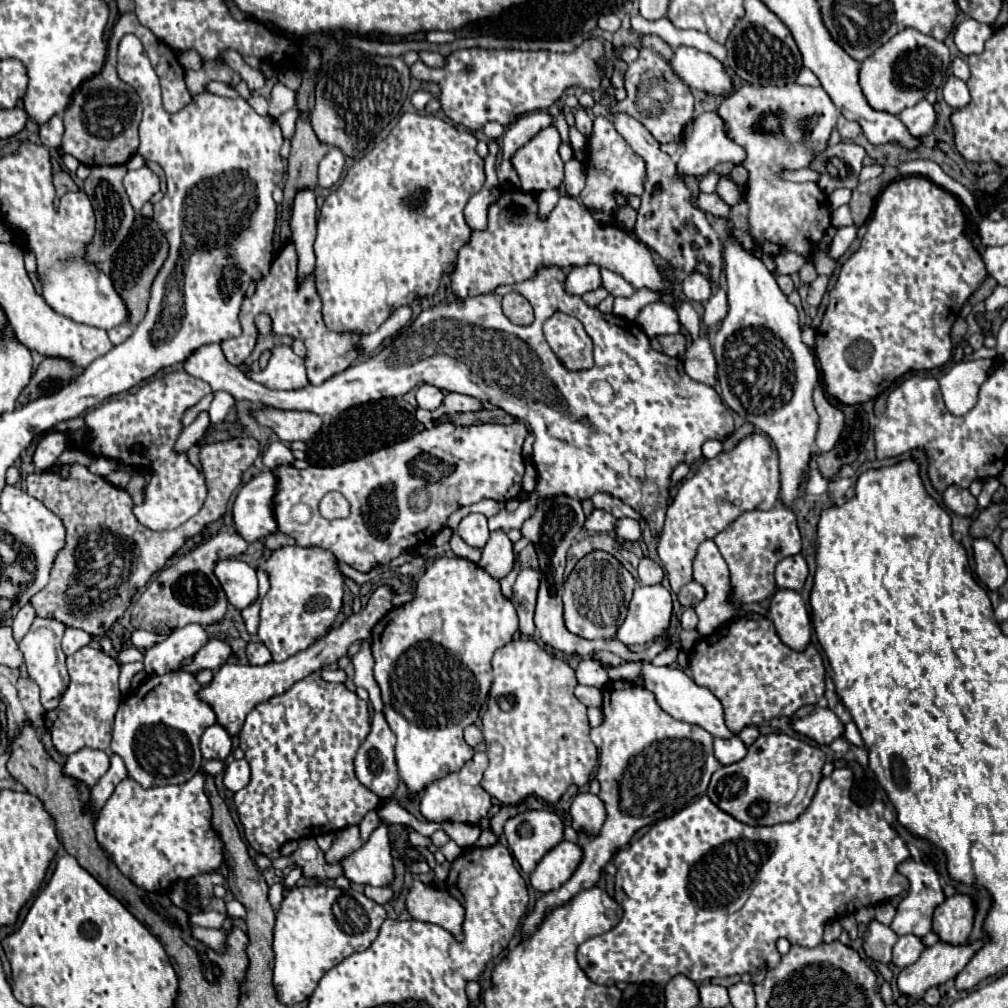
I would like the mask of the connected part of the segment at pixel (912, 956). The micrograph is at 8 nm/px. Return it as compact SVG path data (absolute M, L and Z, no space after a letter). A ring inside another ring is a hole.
M907 934L907 936L901 936L893 948L893 964L899 966L899 968L905 968L905 966L911 966L913 962L919 960L921 952L925 950L925 944L919 936L915 934Z

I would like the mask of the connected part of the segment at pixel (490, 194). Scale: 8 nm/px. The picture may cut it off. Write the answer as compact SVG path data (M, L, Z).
M489 140L489 156L485 158L485 174L487 174L487 184L481 192L477 192L465 206L465 222L473 230L483 230L487 226L487 206L497 198L499 194L499 180L495 174L495 158L499 152L497 140Z

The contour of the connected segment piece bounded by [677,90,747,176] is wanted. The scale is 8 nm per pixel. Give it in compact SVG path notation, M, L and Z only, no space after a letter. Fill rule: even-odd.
M693 90L695 98L693 118L694 122L691 128L691 136L687 138L685 146L683 146L683 152L677 160L677 170L681 176L703 176L707 174L709 170L713 170L719 162L733 162L733 164L739 164L745 160L745 150L733 142L733 138L729 136L729 130L725 126L725 120L717 114L717 109L720 106L723 97L711 96L703 92Z

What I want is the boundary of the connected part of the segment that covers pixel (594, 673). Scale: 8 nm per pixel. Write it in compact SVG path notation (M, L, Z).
M581 660L581 664L575 668L575 674L577 674L579 684L593 686L593 688L599 688L599 690L609 682L605 668L595 660Z

